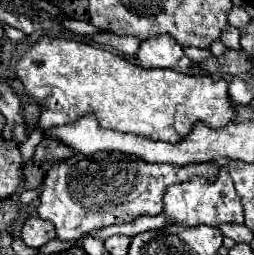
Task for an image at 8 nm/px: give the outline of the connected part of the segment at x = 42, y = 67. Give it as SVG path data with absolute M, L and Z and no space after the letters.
M40 38L38 44L20 60L18 78L28 94L44 102L40 122L22 144L24 160L32 158L44 132L52 126L72 124L86 114L96 114L98 124L120 132L134 132L152 140L180 142L190 134L196 122L212 128L224 128L236 118L236 106L228 96L228 80L218 82L212 76L192 76L172 70L144 70L138 64L120 58L108 50L66 38Z

